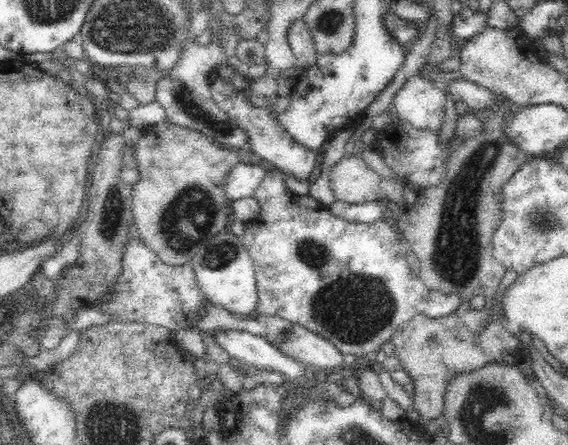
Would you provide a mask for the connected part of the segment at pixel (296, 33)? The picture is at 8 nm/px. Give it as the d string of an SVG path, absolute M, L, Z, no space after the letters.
M299 18L288 25L286 41L292 49L297 66L306 68L315 64L317 53L307 24Z

